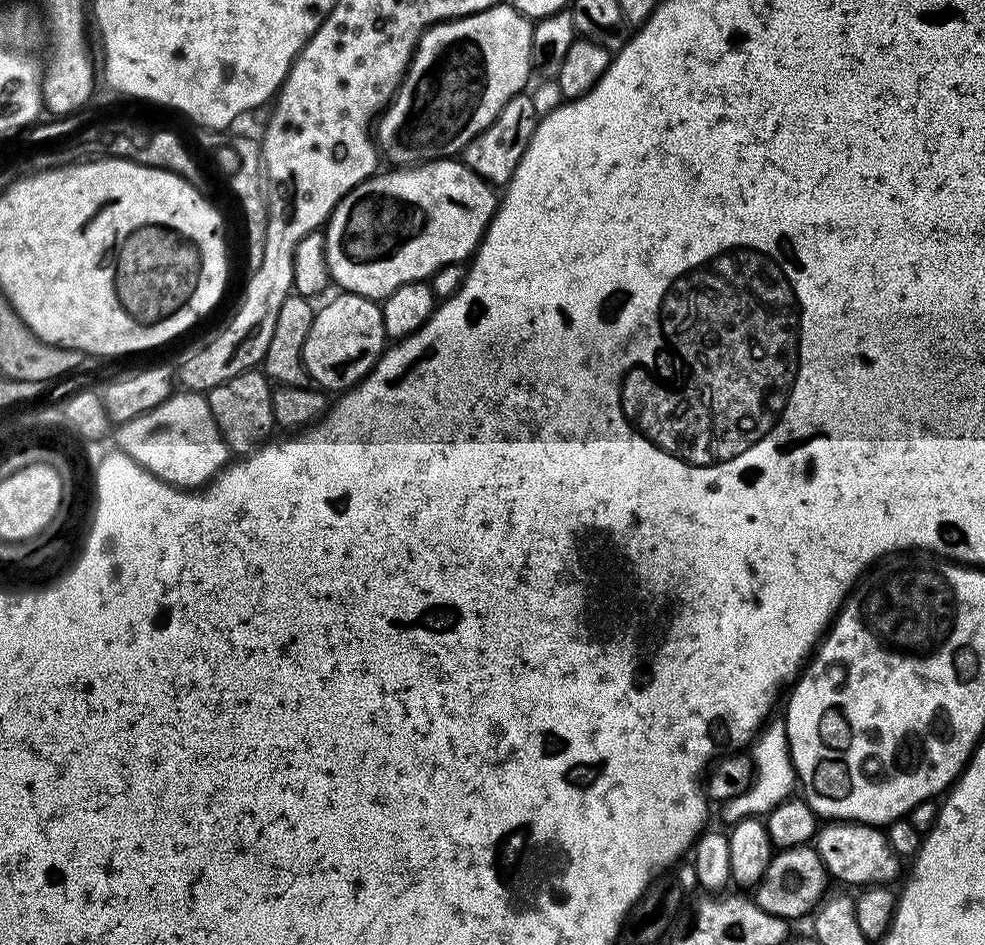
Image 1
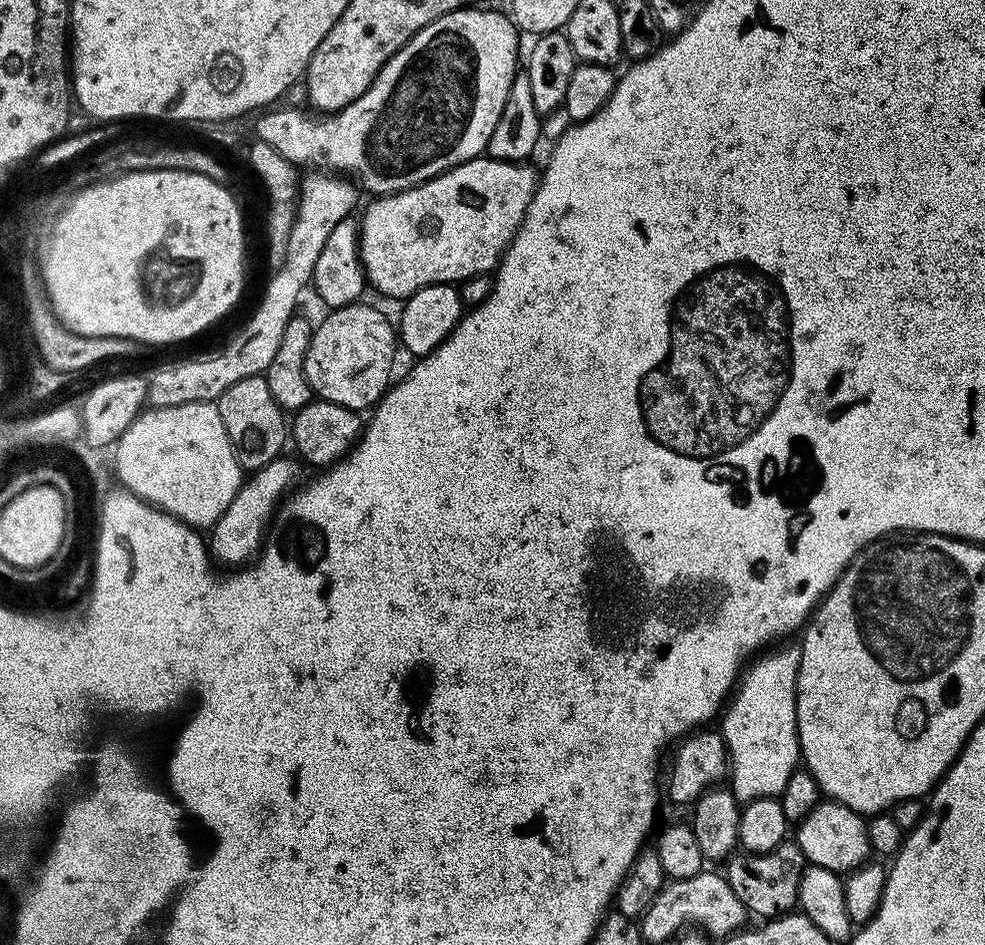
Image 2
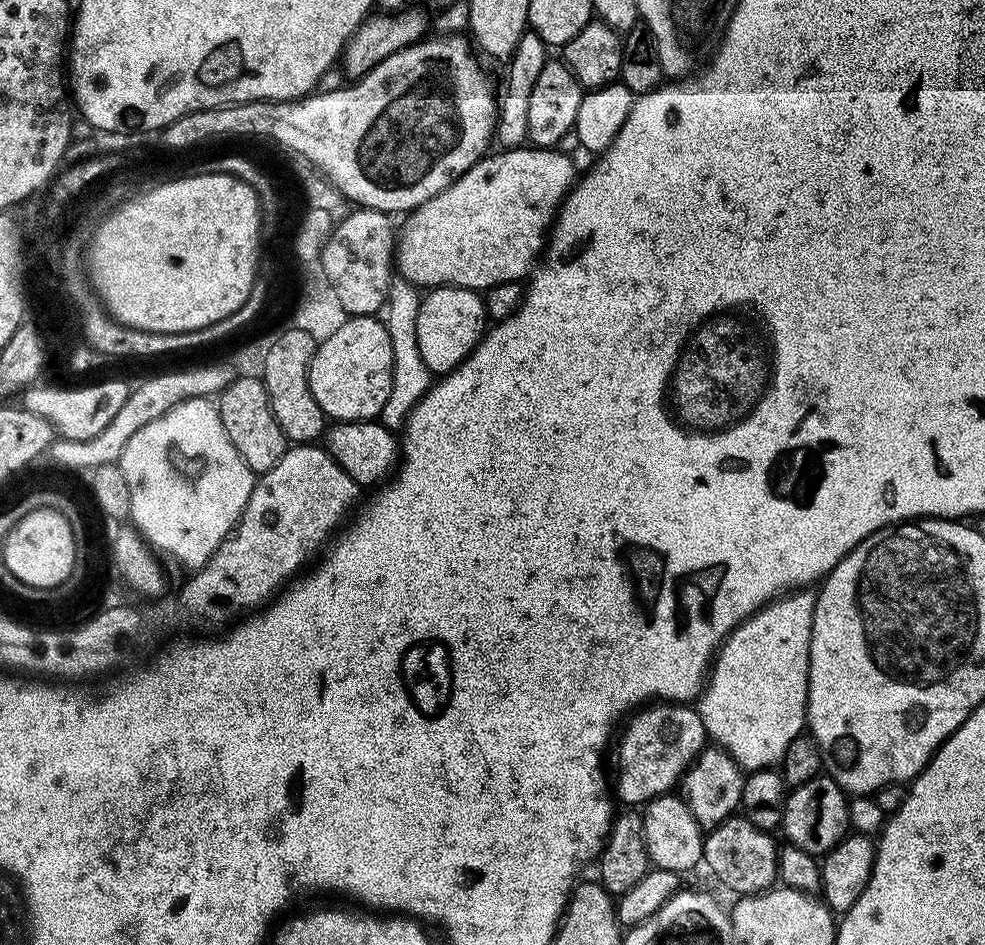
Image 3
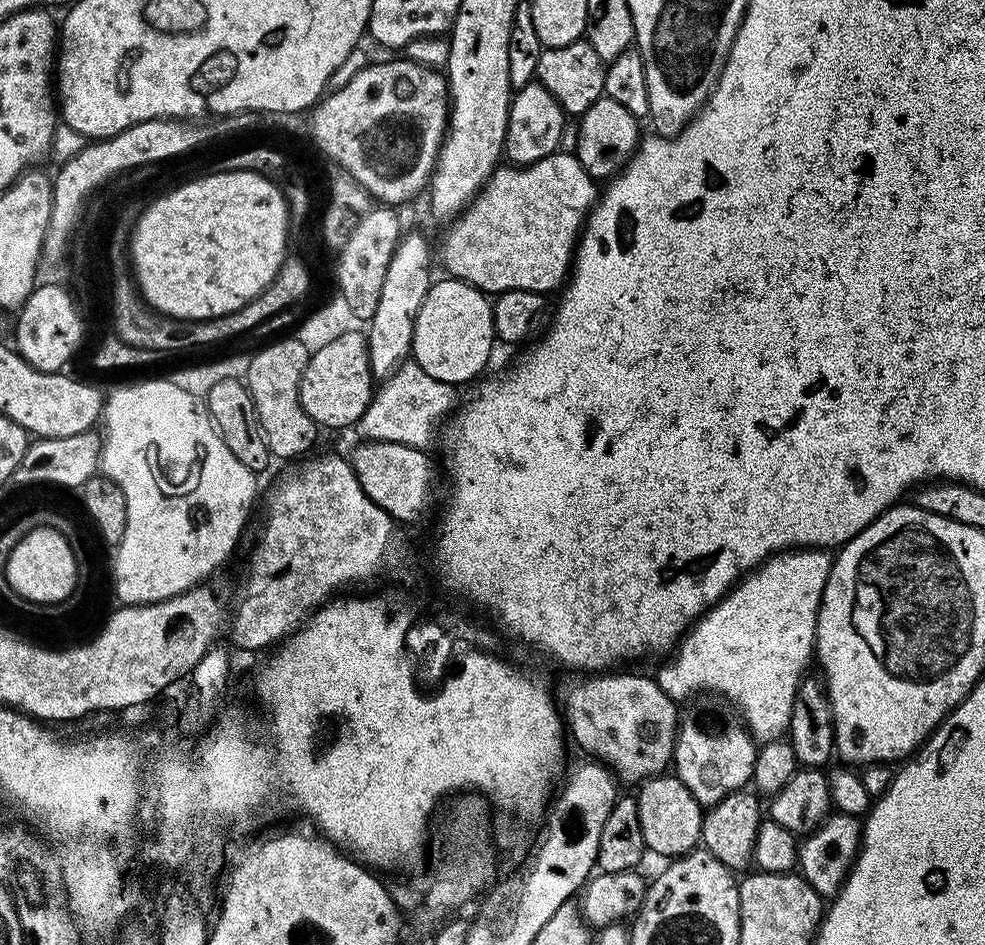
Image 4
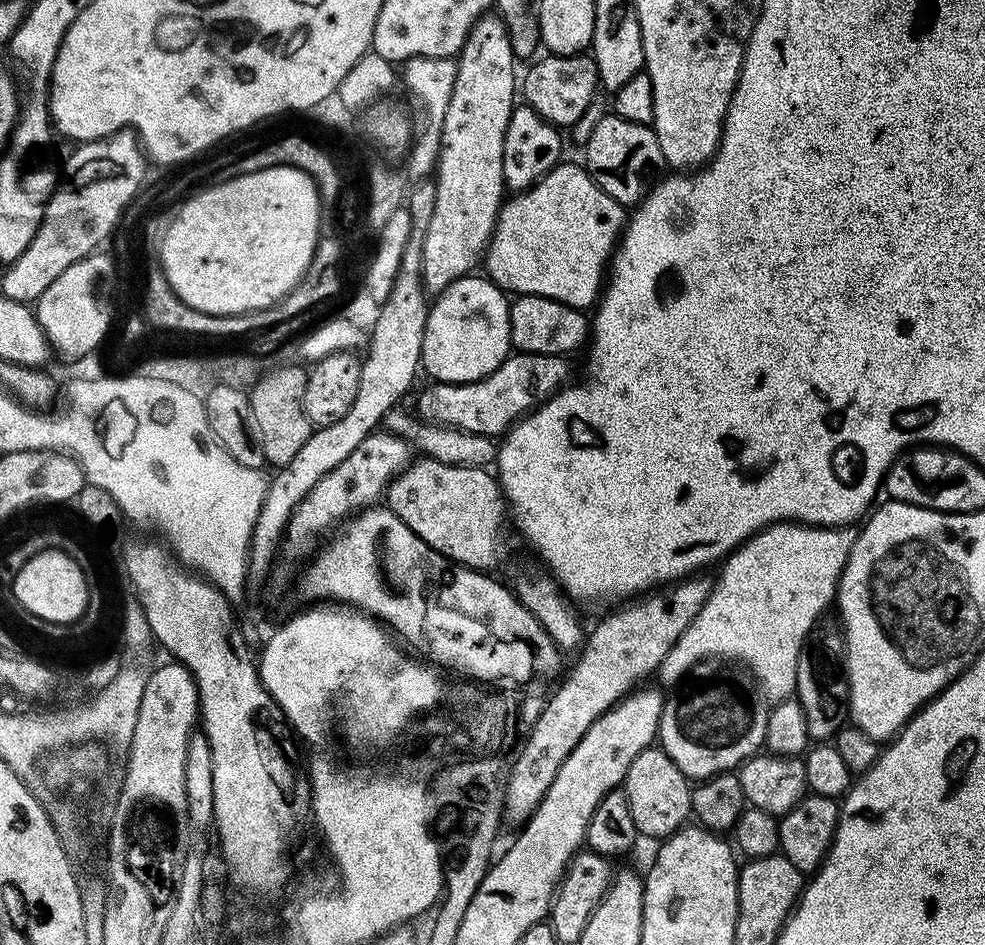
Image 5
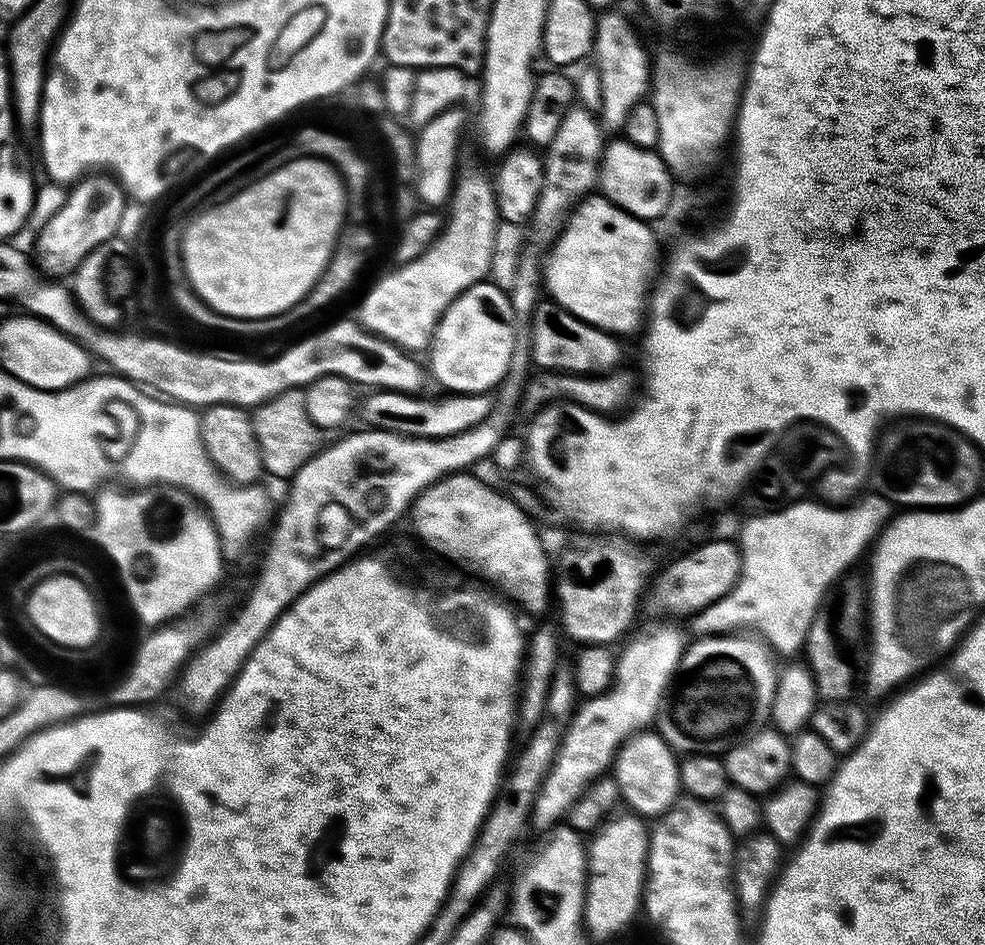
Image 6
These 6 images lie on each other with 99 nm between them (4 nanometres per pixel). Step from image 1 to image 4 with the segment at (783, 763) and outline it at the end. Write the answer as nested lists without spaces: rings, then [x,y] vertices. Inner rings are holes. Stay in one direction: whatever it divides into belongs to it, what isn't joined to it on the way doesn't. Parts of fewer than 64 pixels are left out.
[[[819,548],[785,550],[769,556],[689,627],[679,641],[677,656],[669,664],[662,665],[660,673],[655,673],[658,686],[675,702],[687,701],[693,694],[705,690],[723,696],[725,701],[735,705],[757,741],[765,742],[777,737],[778,732],[783,733],[791,722],[792,707],[802,683],[804,667],[814,656],[816,616],[820,612],[820,599],[832,561],[833,557]]]

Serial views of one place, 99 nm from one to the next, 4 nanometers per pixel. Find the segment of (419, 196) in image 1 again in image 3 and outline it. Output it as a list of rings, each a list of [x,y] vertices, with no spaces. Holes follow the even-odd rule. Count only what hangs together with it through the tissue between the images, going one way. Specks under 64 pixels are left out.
[[[521,146],[497,151],[497,156],[492,156],[493,154],[485,155],[473,168],[462,173],[449,188],[442,190],[434,198],[427,200],[422,206],[413,208],[410,215],[405,219],[409,220],[404,224],[404,233],[401,236],[399,233],[398,239],[394,244],[394,264],[398,269],[399,275],[424,290],[431,290],[441,286],[487,290],[506,282],[523,281],[533,271],[538,257],[543,253],[552,221],[556,219],[556,213],[560,205],[563,204],[564,197],[568,195],[578,176],[578,171],[576,172],[575,166],[572,165],[571,158],[566,153],[560,151],[550,148]]]

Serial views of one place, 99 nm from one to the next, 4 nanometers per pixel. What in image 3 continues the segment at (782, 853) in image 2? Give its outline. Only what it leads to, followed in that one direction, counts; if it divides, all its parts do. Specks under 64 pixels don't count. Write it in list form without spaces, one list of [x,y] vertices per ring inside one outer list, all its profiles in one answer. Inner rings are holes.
[[[737,814],[705,835],[703,863],[737,897],[766,892],[777,883],[780,871],[778,844],[770,837],[767,831],[754,827],[745,815]]]

